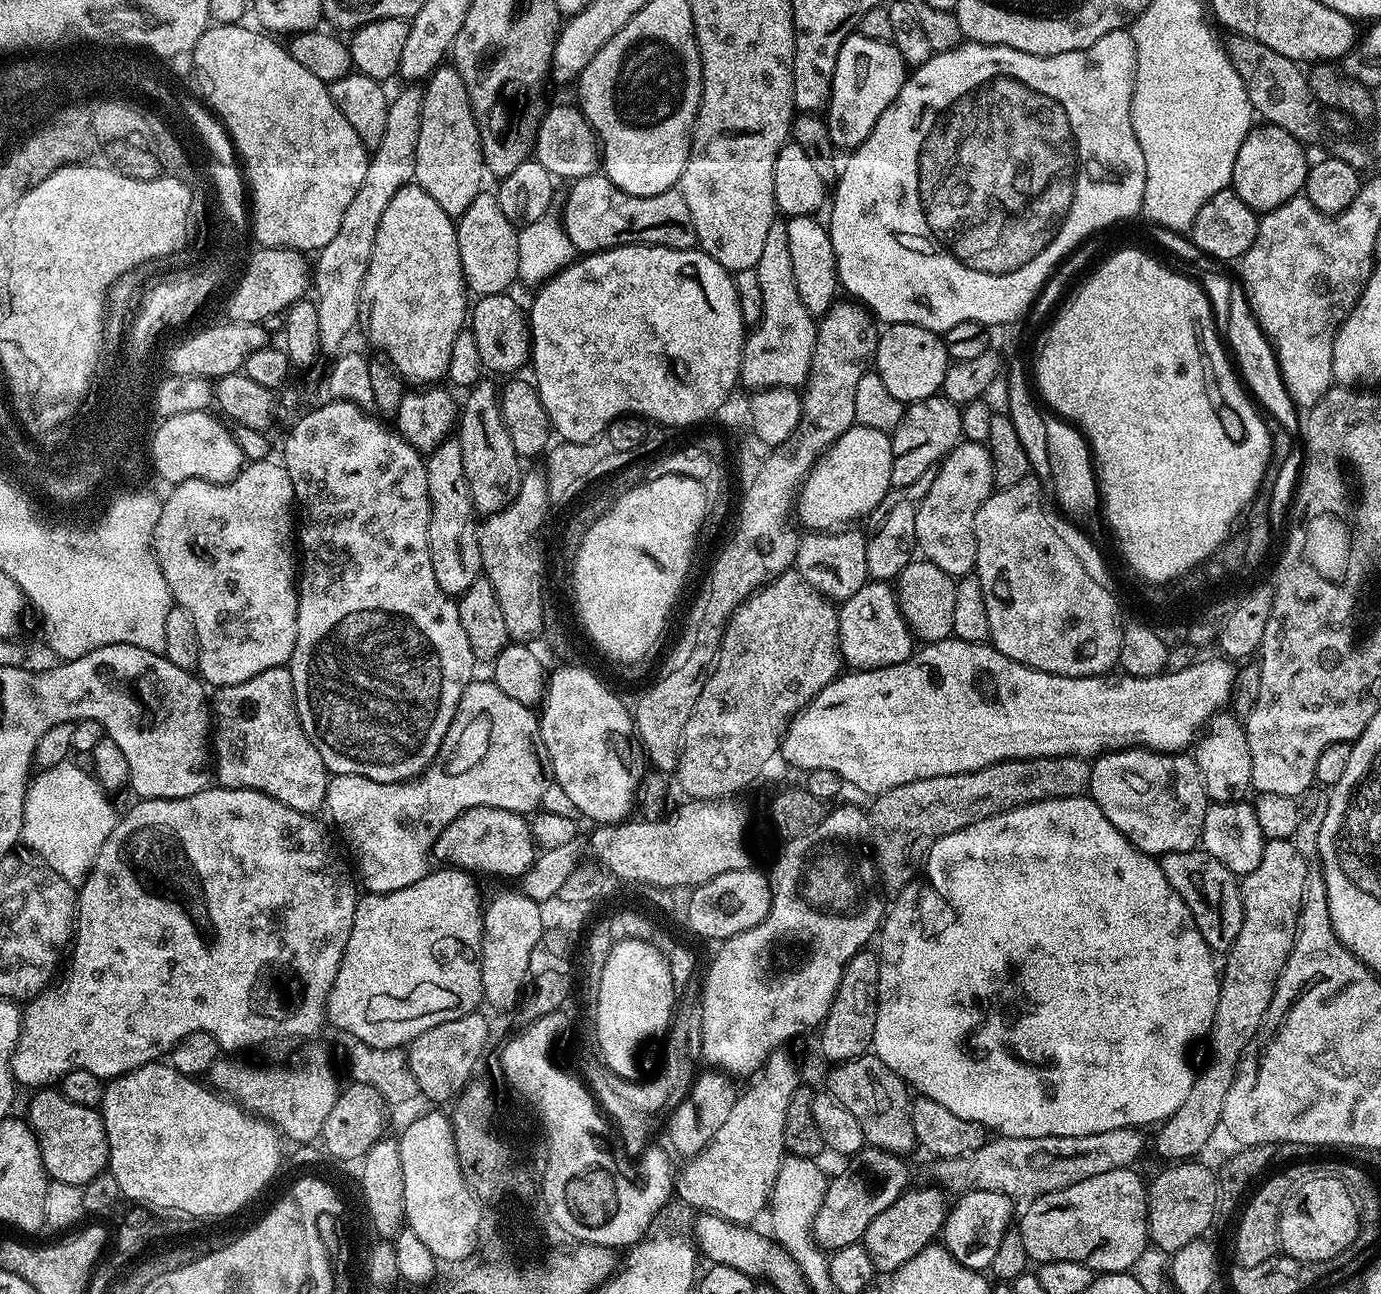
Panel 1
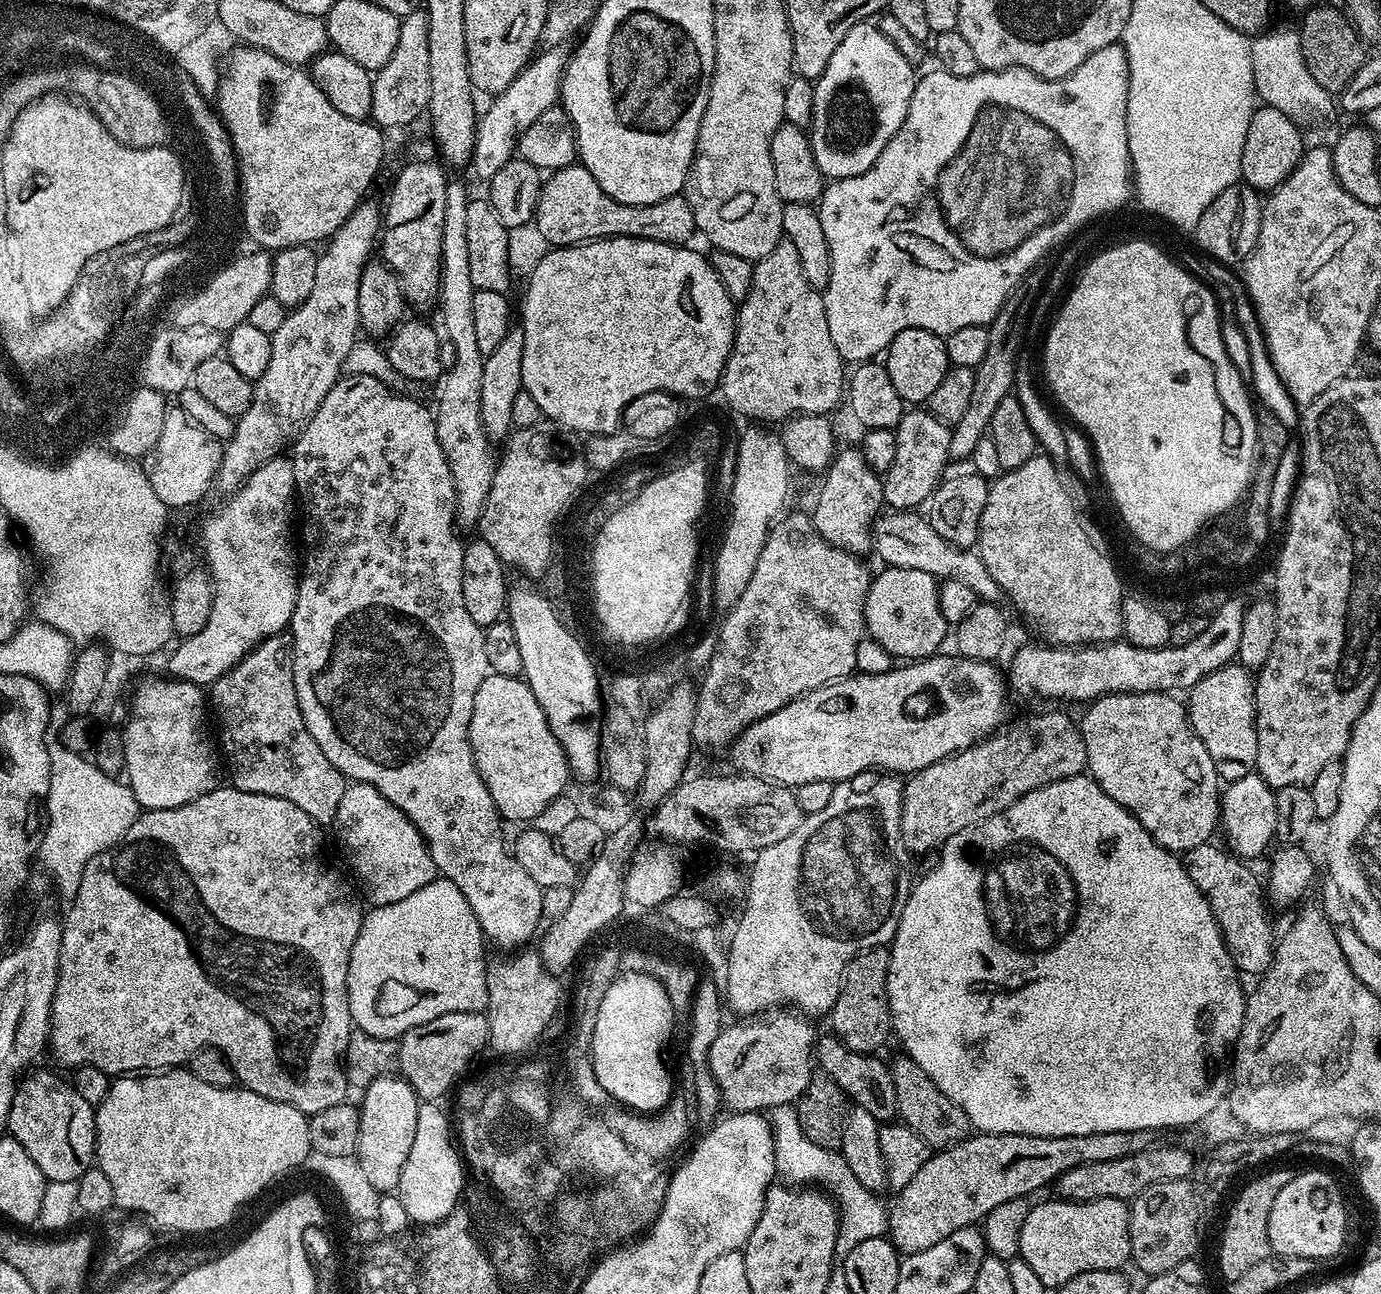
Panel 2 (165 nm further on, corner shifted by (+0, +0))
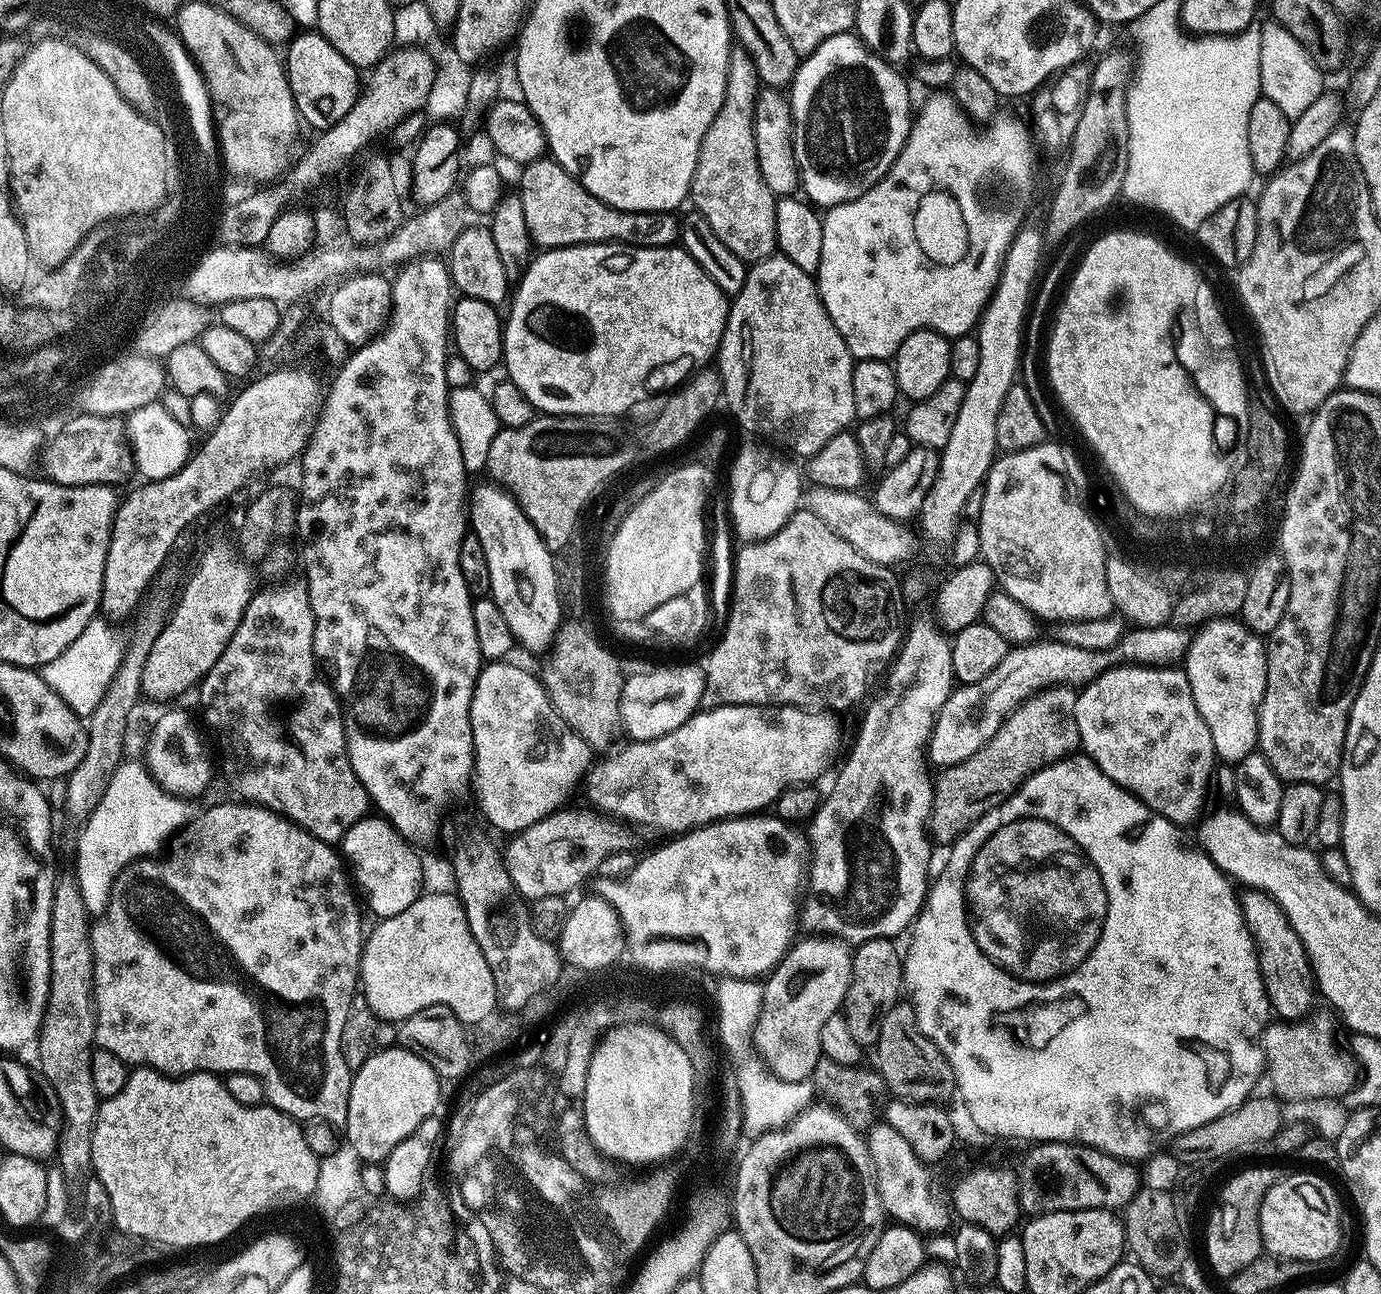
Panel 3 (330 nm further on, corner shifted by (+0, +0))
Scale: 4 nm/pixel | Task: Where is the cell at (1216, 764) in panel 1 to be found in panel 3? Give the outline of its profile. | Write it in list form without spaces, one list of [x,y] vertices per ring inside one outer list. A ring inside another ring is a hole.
[[[1239,619],[1212,620],[1193,635],[1188,655],[1182,661],[1182,670],[1188,675],[1190,690],[1194,694],[1194,706],[1198,706],[1198,714],[1202,714],[1206,730],[1210,730],[1217,757],[1223,763],[1235,766],[1242,758],[1257,751],[1260,742],[1260,703],[1266,690],[1268,673],[1265,641]]]

